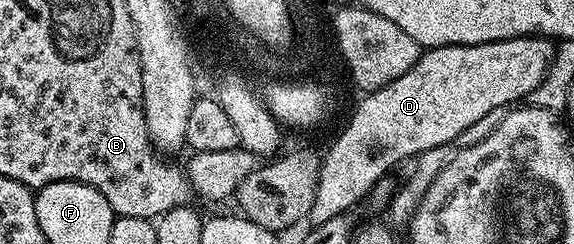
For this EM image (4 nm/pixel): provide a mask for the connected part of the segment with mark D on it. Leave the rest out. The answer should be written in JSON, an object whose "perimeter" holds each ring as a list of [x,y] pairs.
{"perimeter":[[[525,35],[467,47],[423,50],[404,77],[396,77],[396,81],[361,96],[346,128],[324,151],[309,222],[317,225],[347,214],[397,163],[446,147],[468,125],[476,125],[484,113],[525,100],[541,85],[555,48],[545,37]]]}

